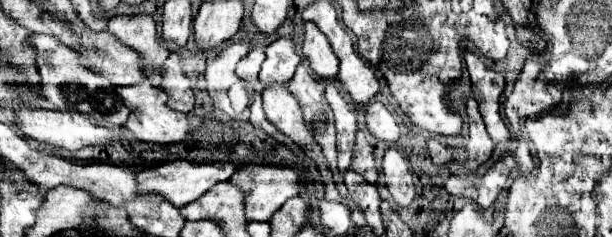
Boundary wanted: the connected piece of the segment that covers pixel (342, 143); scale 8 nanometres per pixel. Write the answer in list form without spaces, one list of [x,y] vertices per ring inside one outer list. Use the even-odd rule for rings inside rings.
[[[329,79],[325,97],[329,101],[329,107],[335,113],[335,127],[337,127],[337,153],[339,153],[339,171],[347,171],[351,165],[351,151],[355,147],[355,133],[357,133],[357,117],[355,109],[349,107],[337,85]]]

